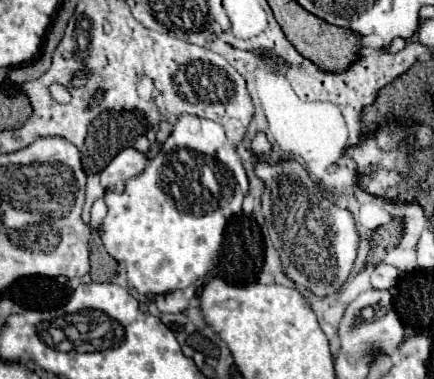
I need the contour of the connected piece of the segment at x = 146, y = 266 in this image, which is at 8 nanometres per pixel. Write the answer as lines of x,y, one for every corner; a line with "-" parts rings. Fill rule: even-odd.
178,115
172,133
168,135
168,139
162,143
160,153
148,161
146,169
136,175
130,177
124,185
124,191
114,191
108,189
104,195
104,203
108,205
108,215
102,221
102,243
106,247
106,251
110,253
110,257
114,257
118,263
126,265
126,279
128,285
134,287
138,293
142,295
164,295
164,293
172,293
178,289
186,289
190,285
194,285
200,277
208,275
214,271
216,267
216,255
220,251
222,245
222,237
224,237
224,227
226,221
242,211
242,201
248,193
248,179
246,179
246,171
240,163
240,157
234,149
232,143
228,143
224,129
204,117
196,117
196,115
-
180,149
190,149
192,153
200,153
206,157
212,157
214,161
218,161
218,165
224,169
224,177
218,179
220,183
220,195
214,195
212,191
208,191
206,187
198,185
198,191
188,191
186,181
184,181
184,167
180,167
180,159
176,159
176,151

